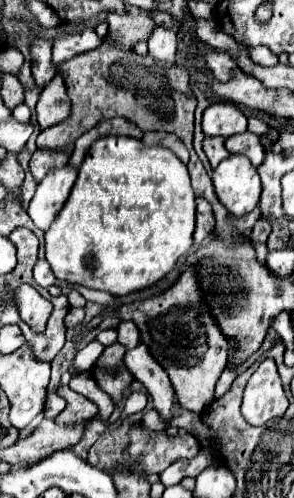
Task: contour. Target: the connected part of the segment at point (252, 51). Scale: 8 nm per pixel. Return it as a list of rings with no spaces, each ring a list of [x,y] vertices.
[[[236,41],[236,43],[248,51],[248,57],[250,57],[256,65],[272,67],[272,65],[278,63],[278,59],[272,57],[272,53],[268,53],[268,49],[264,49],[264,47],[250,47],[250,45],[246,45],[244,41]]]

